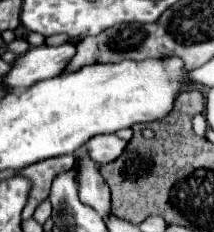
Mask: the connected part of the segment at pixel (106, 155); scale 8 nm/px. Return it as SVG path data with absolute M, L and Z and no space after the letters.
M101 134L101 136L93 136L89 142L85 142L85 150L87 154L93 158L93 162L97 164L107 164L117 160L123 150L125 150L127 142L121 140L117 134Z

